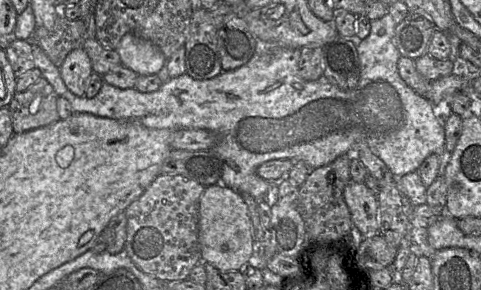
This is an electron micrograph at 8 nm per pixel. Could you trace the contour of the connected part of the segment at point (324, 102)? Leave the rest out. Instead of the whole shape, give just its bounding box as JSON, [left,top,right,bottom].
[30,26,446,201]

